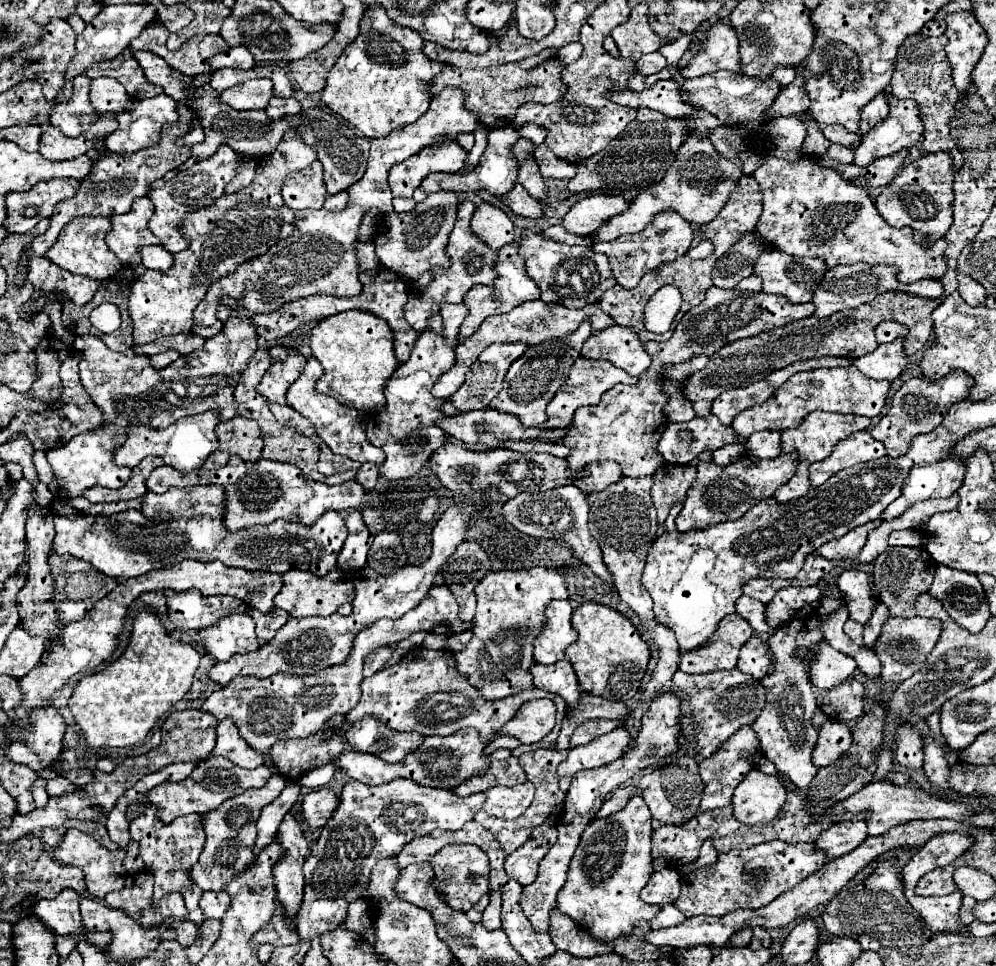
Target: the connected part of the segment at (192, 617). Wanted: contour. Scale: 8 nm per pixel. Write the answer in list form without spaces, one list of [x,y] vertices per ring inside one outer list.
[[[164,591],[168,599],[168,617],[178,629],[202,629],[224,615],[244,613],[244,603],[236,597],[204,597],[196,591]]]

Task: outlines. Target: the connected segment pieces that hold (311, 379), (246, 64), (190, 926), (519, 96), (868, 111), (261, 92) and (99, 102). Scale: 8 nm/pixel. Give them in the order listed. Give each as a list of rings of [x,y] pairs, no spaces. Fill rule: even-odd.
[[[310,357],[306,367],[304,367],[304,373],[286,391],[288,405],[292,409],[296,409],[302,417],[312,421],[312,425],[316,429],[316,435],[332,449],[332,453],[348,457],[348,459],[358,461],[358,463],[370,461],[370,463],[380,465],[380,461],[384,461],[384,453],[380,453],[380,449],[376,449],[366,437],[366,424],[370,420],[369,415],[357,409],[344,407],[338,401],[334,401],[332,397],[320,395],[316,391],[316,381],[320,377],[322,377],[322,365],[314,357]]]
[[[230,47],[224,53],[218,53],[212,57],[212,69],[224,69],[224,67],[238,67],[238,69],[250,69],[254,67],[254,57],[250,51],[242,47]]]
[[[168,919],[168,926],[176,932],[176,940],[183,946],[188,947],[197,938],[198,930],[196,925],[189,919]]]
[[[550,57],[532,69],[522,69],[518,63],[500,65],[496,69],[450,67],[444,73],[440,73],[436,77],[436,81],[432,81],[432,95],[440,93],[440,89],[444,89],[448,85],[466,91],[468,93],[468,97],[466,97],[468,109],[472,109],[474,113],[480,115],[482,125],[488,125],[490,129],[494,129],[494,127],[510,125],[512,117],[516,115],[516,109],[528,101],[536,101],[536,103],[544,103],[544,105],[560,101],[568,89],[566,83],[562,81],[562,69],[564,69],[564,65],[556,57]]]
[[[880,93],[876,99],[872,99],[872,103],[868,103],[862,109],[862,121],[860,121],[860,129],[858,135],[866,135],[878,121],[882,121],[888,115],[888,101],[884,99],[884,93]]]
[[[252,79],[220,95],[220,99],[228,103],[232,109],[266,109],[272,97],[274,97],[274,89],[272,89],[272,81],[268,79]]]
[[[112,77],[92,79],[90,85],[90,101],[98,113],[124,113],[132,107],[132,99],[126,89]]]

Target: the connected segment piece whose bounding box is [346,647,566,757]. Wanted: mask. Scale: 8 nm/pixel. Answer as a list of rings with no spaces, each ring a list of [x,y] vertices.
[[[416,647],[398,665],[390,665],[374,673],[372,677],[362,681],[362,699],[358,705],[346,713],[346,721],[354,723],[362,717],[370,715],[382,721],[386,727],[394,731],[416,731],[420,735],[452,735],[460,729],[472,727],[478,731],[482,741],[494,739],[494,735],[504,727],[504,723],[514,717],[516,709],[530,699],[552,699],[556,703],[556,727],[534,745],[520,745],[512,751],[514,757],[520,757],[524,751],[534,751],[538,747],[552,747],[560,733],[560,721],[566,713],[566,703],[560,695],[532,689],[526,693],[516,693],[512,697],[504,697],[500,701],[482,701],[476,687],[466,683],[466,677],[456,671],[456,661],[444,651],[430,651],[426,647]]]

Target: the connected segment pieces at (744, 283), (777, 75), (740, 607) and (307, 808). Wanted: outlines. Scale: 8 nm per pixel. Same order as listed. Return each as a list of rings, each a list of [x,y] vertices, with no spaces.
[[[750,275],[750,277],[742,279],[734,289],[738,289],[738,291],[760,291],[760,277]]]
[[[776,65],[772,77],[780,83],[780,87],[786,87],[788,83],[794,81],[794,77],[796,77],[796,67],[790,67],[790,65]]]
[[[742,595],[740,601],[736,601],[736,613],[742,615],[756,633],[776,633],[778,627],[772,627],[768,621],[766,621],[766,605],[748,597],[748,595]]]
[[[328,787],[306,793],[304,799],[302,799],[302,817],[304,817],[304,821],[310,827],[324,827],[326,821],[330,819],[330,815],[332,815],[332,811],[336,809],[338,801],[340,801],[338,795]]]

